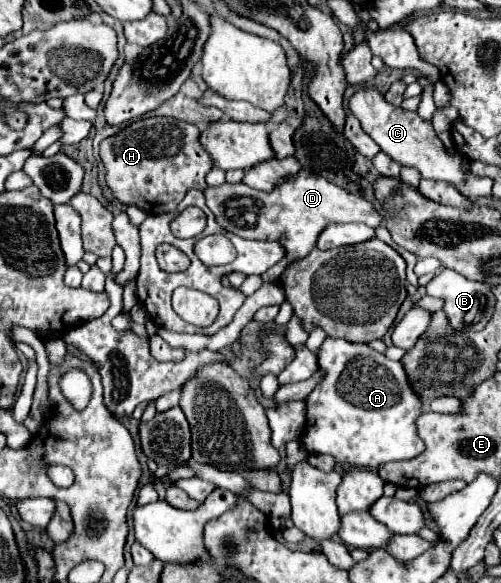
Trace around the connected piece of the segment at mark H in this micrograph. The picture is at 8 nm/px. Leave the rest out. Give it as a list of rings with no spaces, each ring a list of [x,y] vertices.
[[[173,117],[137,119],[117,135],[101,141],[101,163],[105,167],[105,183],[121,205],[133,205],[145,213],[173,213],[189,189],[205,189],[205,175],[213,167],[211,157],[199,145],[199,127]]]

